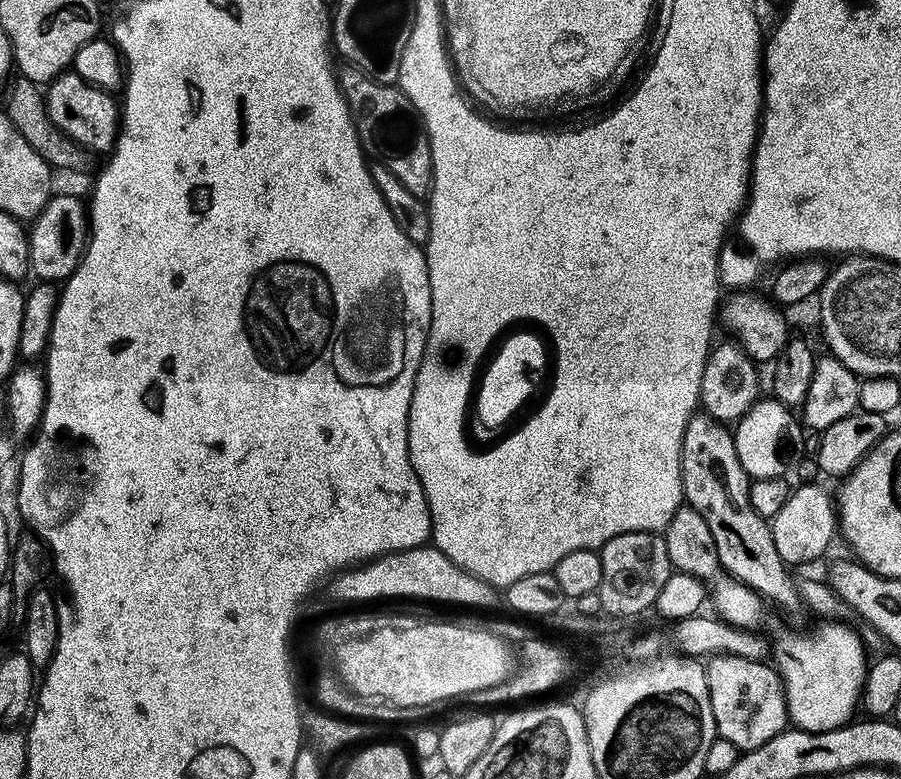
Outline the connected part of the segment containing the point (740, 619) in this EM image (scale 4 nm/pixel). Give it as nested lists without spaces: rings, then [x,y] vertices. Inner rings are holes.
[[[681,506],[670,518],[668,527],[663,529],[662,535],[666,542],[666,550],[670,550],[670,562],[673,569],[696,576],[710,585],[710,604],[716,607],[714,612],[719,619],[736,628],[751,630],[760,628],[759,624],[764,620],[765,601],[759,592],[738,582],[721,568],[718,550],[714,546],[714,538],[710,535],[710,526],[706,526],[698,510]]]

